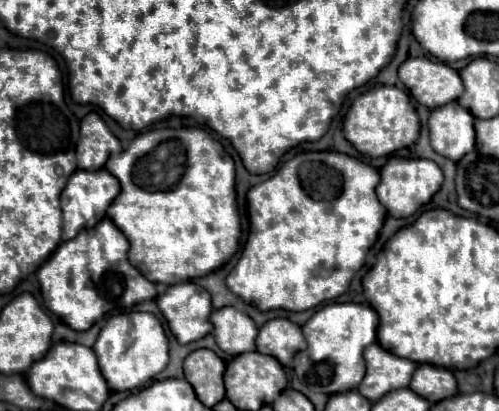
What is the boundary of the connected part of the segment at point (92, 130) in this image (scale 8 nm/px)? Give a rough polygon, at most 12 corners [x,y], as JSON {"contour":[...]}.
{"contour":[[91,112],[81,122],[77,166],[99,170],[119,140]]}

